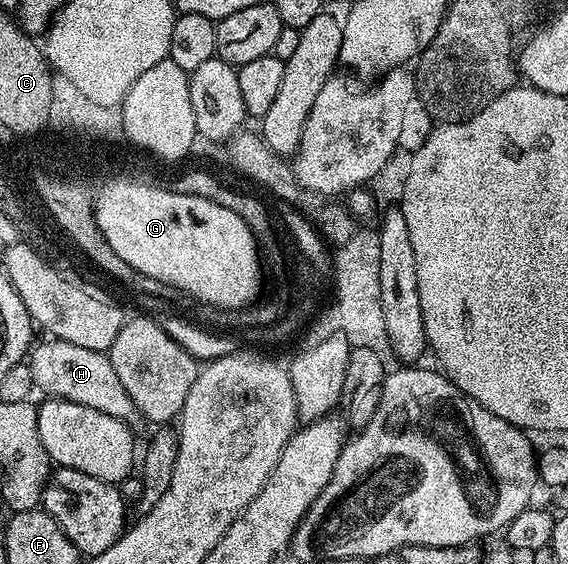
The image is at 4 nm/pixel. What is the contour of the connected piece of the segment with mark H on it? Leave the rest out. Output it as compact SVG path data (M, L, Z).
M50 338L47 341L38 346L36 344L28 356L34 385L40 392L44 392L43 395L53 399L79 402L80 405L87 405L104 414L120 418L131 426L137 425L136 422L139 423L140 417L135 403L121 385L109 355L87 350L82 346L76 346L75 343L63 340Z

